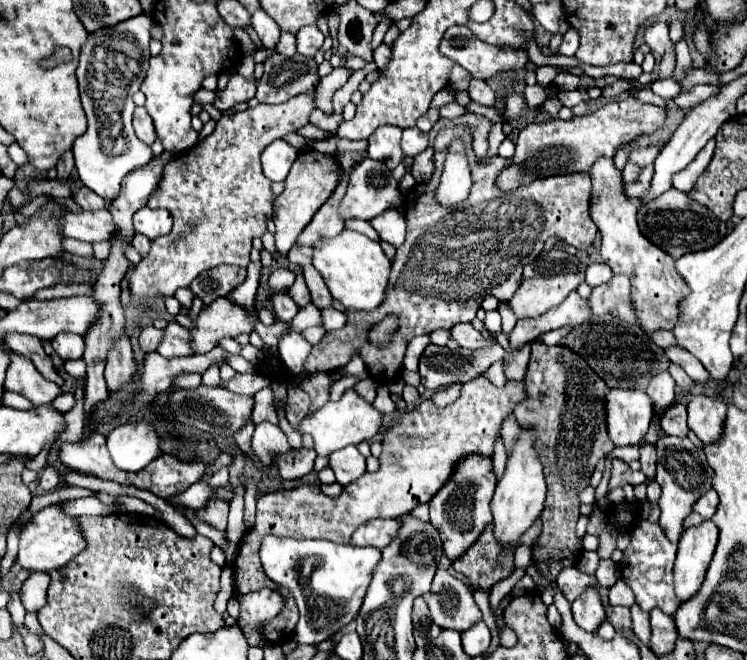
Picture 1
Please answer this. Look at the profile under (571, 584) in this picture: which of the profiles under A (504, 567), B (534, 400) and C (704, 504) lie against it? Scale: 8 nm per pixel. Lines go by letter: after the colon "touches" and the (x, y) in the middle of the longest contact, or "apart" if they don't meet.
A: apart
B: touches (563, 568)
C: apart

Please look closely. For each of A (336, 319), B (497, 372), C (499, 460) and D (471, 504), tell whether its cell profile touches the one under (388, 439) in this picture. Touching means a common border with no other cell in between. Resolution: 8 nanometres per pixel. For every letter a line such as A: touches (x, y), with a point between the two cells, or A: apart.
A: apart
B: touches (494, 384)
C: touches (493, 445)
D: touches (454, 468)

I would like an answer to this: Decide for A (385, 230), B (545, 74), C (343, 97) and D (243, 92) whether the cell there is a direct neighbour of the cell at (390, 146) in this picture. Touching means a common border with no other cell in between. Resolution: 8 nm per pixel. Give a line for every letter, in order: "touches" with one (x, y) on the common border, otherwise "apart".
A: apart
B: apart
C: apart
D: apart

